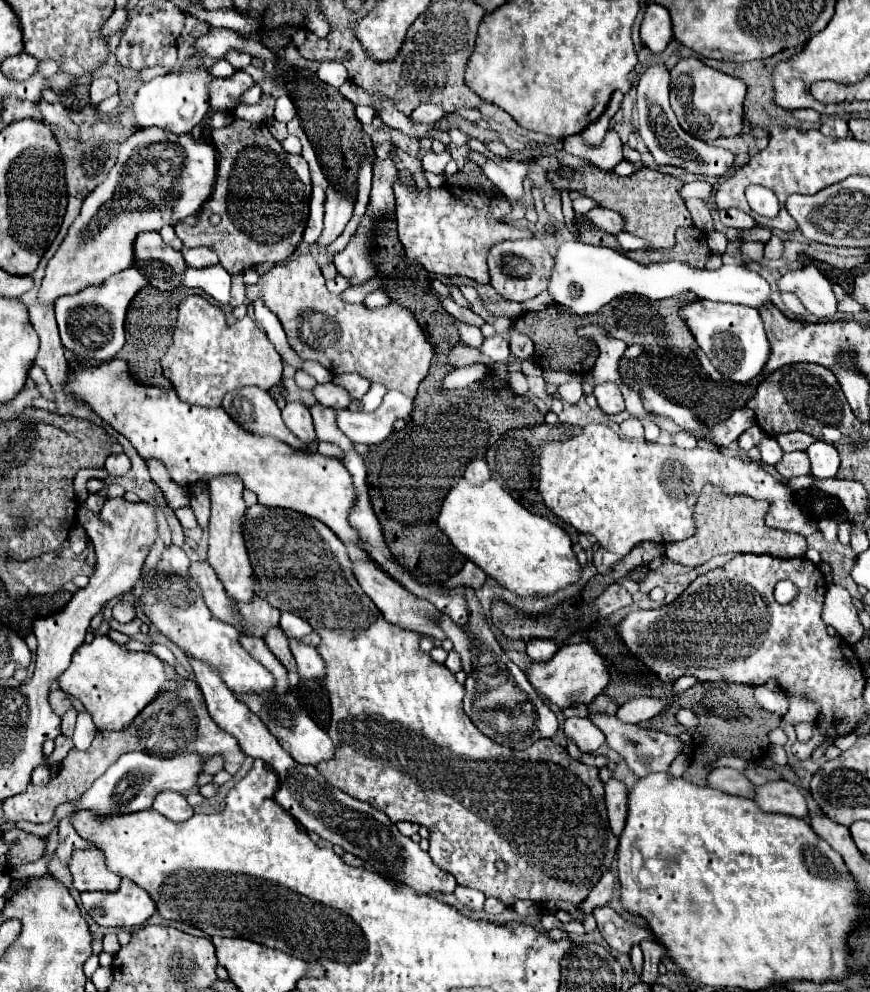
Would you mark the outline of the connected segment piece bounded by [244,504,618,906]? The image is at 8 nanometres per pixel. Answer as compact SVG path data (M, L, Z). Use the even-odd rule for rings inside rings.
M254 504L252 508L246 510L246 522L244 522L244 538L246 538L246 548L250 554L250 562L254 568L254 576L260 580L260 586L266 594L266 600L270 606L278 608L280 612L292 612L306 622L310 622L312 630L322 638L318 644L318 654L322 656L328 676L326 676L326 688L330 694L330 708L332 708L332 722L328 728L328 734L332 742L336 744L336 756L328 762L318 764L318 772L326 778L326 782L334 784L334 788L344 790L348 796L368 802L376 810L382 810L394 824L396 822L416 822L420 826L426 826L430 830L430 858L434 864L438 864L442 870L452 874L458 884L466 888L476 888L480 890L486 898L498 898L506 906L514 906L518 900L532 900L536 904L546 904L546 902L570 902L574 906L580 906L590 890L598 884L604 872L610 870L612 860L618 850L618 838L610 832L608 826L608 816L606 816L606 806L604 806L604 784L598 778L598 768L596 766L586 766L580 760L574 760L566 748L556 744L554 740L538 740L530 748L522 752L508 750L494 740L486 738L466 716L462 708L464 700L464 686L460 686L454 678L454 674L444 666L432 662L428 654L422 654L418 650L418 634L402 630L398 626L388 624L382 614L376 610L374 602L362 592L358 586L352 570L350 570L350 558L346 554L344 544L340 538L324 526L320 520L304 516L294 510L282 510L282 508L266 508L260 504ZM502 860L506 864L506 872L498 872L494 862Z

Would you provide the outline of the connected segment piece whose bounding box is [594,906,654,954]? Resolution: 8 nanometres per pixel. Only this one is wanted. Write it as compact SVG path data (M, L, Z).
M610 906L594 908L594 918L598 922L602 938L618 952L628 954L634 944L640 944L642 940L654 940L654 934L648 928L628 922L622 914L618 914Z

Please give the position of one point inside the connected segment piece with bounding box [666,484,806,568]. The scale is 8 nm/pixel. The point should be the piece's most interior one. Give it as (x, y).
(724, 523)

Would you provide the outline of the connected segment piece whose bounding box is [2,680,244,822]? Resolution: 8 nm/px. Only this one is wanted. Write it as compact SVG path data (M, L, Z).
M170 680L170 690L162 692L156 702L148 704L138 718L124 728L122 732L98 732L96 738L92 740L90 748L80 752L72 748L68 756L62 762L62 770L54 780L50 780L46 786L34 786L30 784L22 794L16 794L8 800L4 800L4 816L8 822L50 822L54 816L54 810L60 804L78 800L96 778L100 778L122 754L126 752L146 752L158 758L174 758L182 754L202 754L202 758L210 760L212 756L222 756L224 758L224 770L230 774L236 774L242 760L244 752L240 750L238 742L218 728L218 724L210 718L202 692L192 680Z

